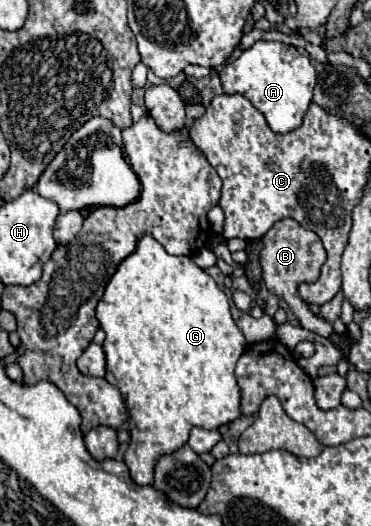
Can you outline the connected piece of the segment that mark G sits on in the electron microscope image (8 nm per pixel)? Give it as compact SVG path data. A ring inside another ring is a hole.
M143 237L137 251L109 279L105 295L97 305L97 321L107 333L103 341L107 357L105 379L121 391L131 419L131 443L125 453L125 463L137 485L153 483L153 469L159 457L181 449L193 427L209 431L241 417L241 393L233 371L247 341L229 313L227 295L189 257L173 257L153 237Z

